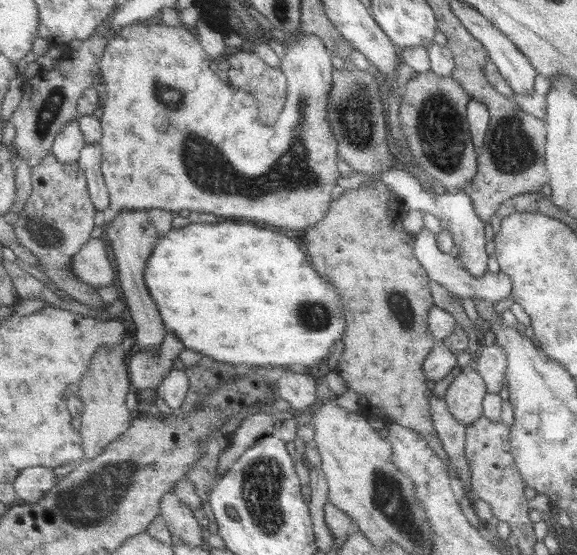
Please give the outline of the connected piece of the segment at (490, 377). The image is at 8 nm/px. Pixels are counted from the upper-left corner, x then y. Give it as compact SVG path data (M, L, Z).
M498 345L486 346L475 361L477 373L484 379L488 392L498 394L505 381L506 353Z

